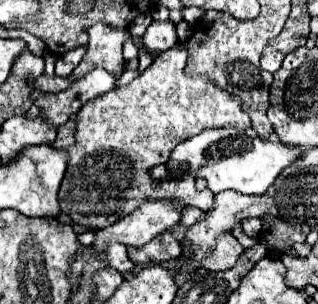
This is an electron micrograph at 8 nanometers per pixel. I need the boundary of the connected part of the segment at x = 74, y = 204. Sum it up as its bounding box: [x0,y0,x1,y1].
[59,45,251,229]

